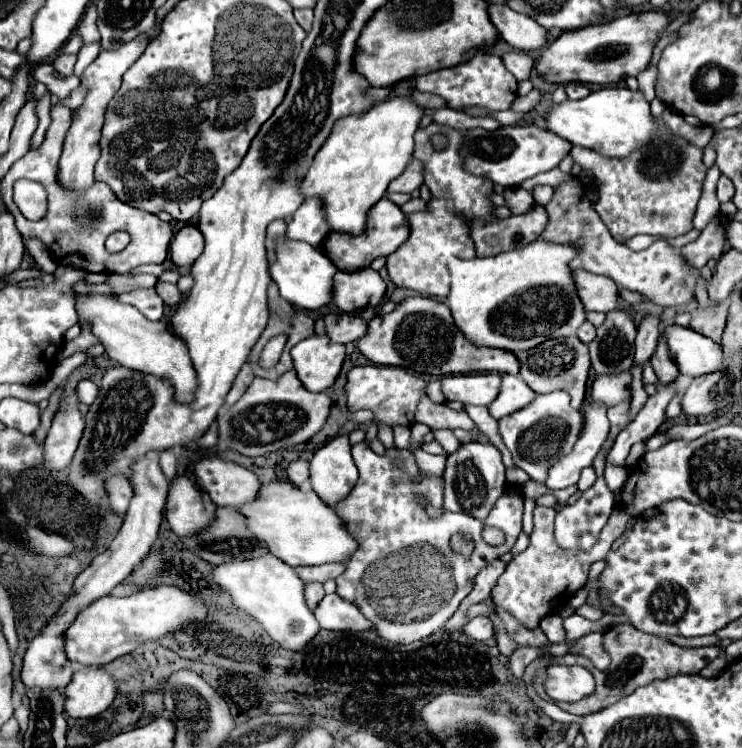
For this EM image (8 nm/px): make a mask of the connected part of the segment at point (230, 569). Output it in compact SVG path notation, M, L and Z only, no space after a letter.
M259 556L249 560L231 560L213 566L211 584L219 586L233 600L233 606L253 616L261 628L283 648L301 650L307 642L311 642L321 630L313 612L305 604L303 596L303 580L295 574L295 570L275 556Z

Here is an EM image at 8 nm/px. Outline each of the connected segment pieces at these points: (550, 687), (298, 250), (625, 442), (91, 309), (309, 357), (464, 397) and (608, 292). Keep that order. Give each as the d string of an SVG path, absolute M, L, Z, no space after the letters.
M551 664L547 674L545 692L555 702L577 702L595 690L595 680L583 666Z
M281 236L275 242L275 260L269 264L271 278L275 280L281 298L289 304L305 310L317 310L331 302L331 284L337 272L335 264L323 254L323 250L309 246L307 242L295 242Z
M657 384L657 394L649 396L647 404L641 408L637 418L619 432L611 452L607 454L607 462L611 462L613 466L625 466L629 448L635 442L645 442L647 438L651 438L665 422L665 408L673 396L675 396L675 384L669 386Z
M87 294L75 296L77 312L81 318L91 320L93 334L101 340L107 354L117 360L127 370L137 370L143 374L151 374L169 382L175 390L173 400L177 404L189 404L195 400L197 388L197 374L187 354L185 342L175 336L163 322L147 320L137 308L117 302L115 296L101 296L101 294Z
M313 334L291 350L299 380L309 392L327 390L341 372L345 346L329 340L327 334Z
M499 374L447 376L441 380L441 384L443 384L443 394L447 400L489 406L495 400L495 396L499 396L501 376Z
M577 270L575 284L577 284L577 292L579 292L579 298L583 300L585 310L595 310L605 314L617 310L619 286L611 278L603 278L587 270Z

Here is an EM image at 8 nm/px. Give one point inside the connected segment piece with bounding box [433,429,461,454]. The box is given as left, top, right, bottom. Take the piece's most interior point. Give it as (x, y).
(445, 437)

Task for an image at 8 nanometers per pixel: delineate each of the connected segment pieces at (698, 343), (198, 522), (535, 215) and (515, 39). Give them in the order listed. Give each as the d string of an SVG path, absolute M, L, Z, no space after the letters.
M673 324L663 330L663 336L669 346L669 356L681 374L697 378L721 368L721 346L699 332Z
M175 476L169 486L165 518L177 536L191 536L207 526L215 512L211 498L187 476Z
M535 204L535 212L521 216L499 218L497 222L473 222L471 236L475 240L477 256L495 256L499 252L521 248L537 240L545 230L545 208Z
M489 4L489 18L499 36L517 50L539 50L547 42L547 30L543 26L511 10L507 4Z

